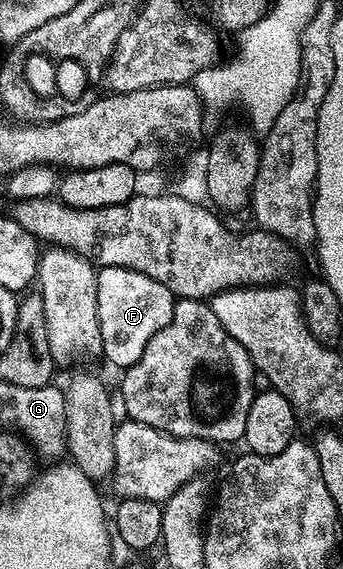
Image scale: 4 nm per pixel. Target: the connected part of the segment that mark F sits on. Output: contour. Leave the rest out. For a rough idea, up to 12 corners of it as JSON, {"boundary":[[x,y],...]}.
{"boundary":[[101,268],[102,353],[123,371],[170,323],[162,283]]}

